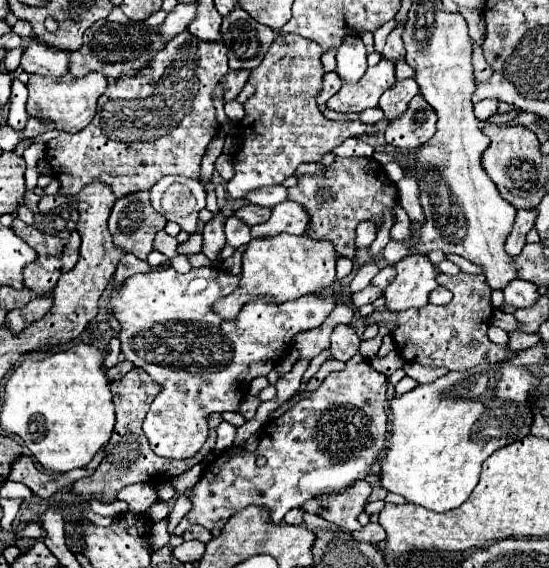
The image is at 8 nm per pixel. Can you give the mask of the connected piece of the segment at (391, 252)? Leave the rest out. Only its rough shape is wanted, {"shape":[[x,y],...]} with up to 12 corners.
{"shape":[[390,241],[382,251],[384,263],[394,265],[406,257],[404,245]]}

